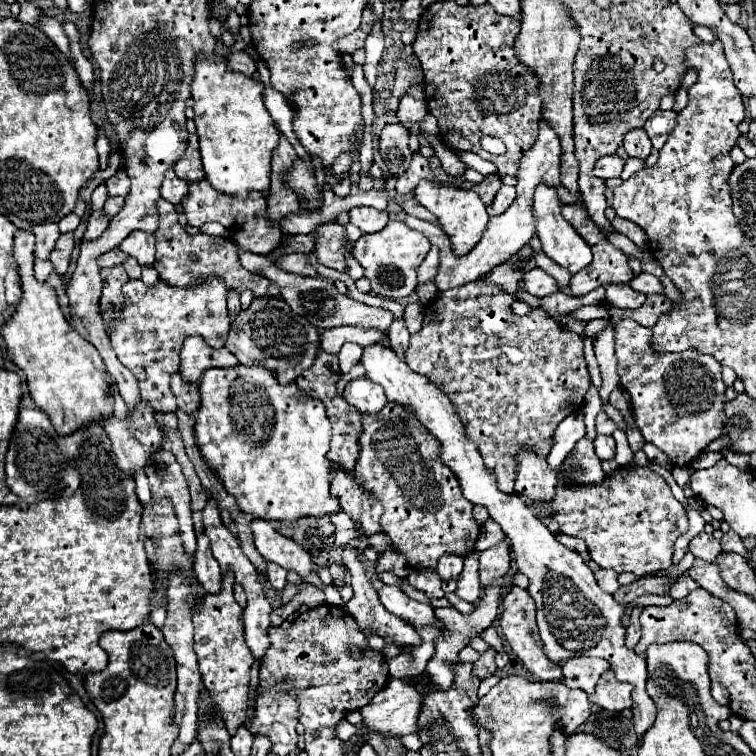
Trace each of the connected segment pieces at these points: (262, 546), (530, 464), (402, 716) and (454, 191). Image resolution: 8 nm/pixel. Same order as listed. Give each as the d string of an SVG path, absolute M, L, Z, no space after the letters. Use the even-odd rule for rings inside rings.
M255 519L255 521L251 521L251 529L253 529L253 537L255 537L255 547L265 561L277 563L287 571L299 573L303 577L303 581L307 581L307 583L321 585L321 581L313 569L311 555L301 545L283 537L279 531L273 529L273 525L269 521Z
M521 451L517 455L519 471L515 481L515 493L529 497L531 503L547 503L555 497L557 487L557 473L547 467L547 461L543 457L537 457L535 453Z
M389 679L385 689L381 689L381 693L377 693L373 697L373 701L369 705L365 705L365 709L361 709L363 715L363 727L367 729L375 729L381 735L409 735L409 733L419 733L419 713L421 713L421 705L423 705L423 695L425 691L421 691L425 687L417 685L415 681L405 681L405 679Z
M421 181L419 187L415 189L415 199L435 215L441 229L447 233L447 237L451 241L451 249L457 257L467 255L469 249L473 249L481 241L481 235L487 229L489 215L487 215L487 209L485 209L483 201L477 197L477 193L457 189L457 187L451 187L447 183L433 185L429 181Z

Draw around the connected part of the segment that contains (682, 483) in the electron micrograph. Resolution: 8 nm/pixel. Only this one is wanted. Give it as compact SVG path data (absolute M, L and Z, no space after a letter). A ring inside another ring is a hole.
M675 467L671 473L673 473L673 477L675 477L675 481L677 481L677 485L679 485L681 489L689 487L689 477L691 477L689 467Z

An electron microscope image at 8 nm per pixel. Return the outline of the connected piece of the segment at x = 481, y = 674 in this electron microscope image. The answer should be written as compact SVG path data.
M489 649L487 653L481 655L481 659L475 663L473 667L473 675L477 675L479 679L485 679L485 677L491 677L495 673L495 649Z

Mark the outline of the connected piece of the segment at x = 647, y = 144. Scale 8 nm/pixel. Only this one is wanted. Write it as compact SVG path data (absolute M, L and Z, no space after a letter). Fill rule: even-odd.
M633 129L625 135L623 139L623 147L627 151L629 157L637 157L637 159L647 159L651 153L651 139L647 137L647 133L643 129Z

